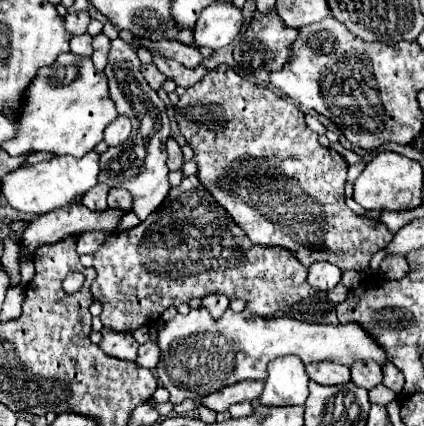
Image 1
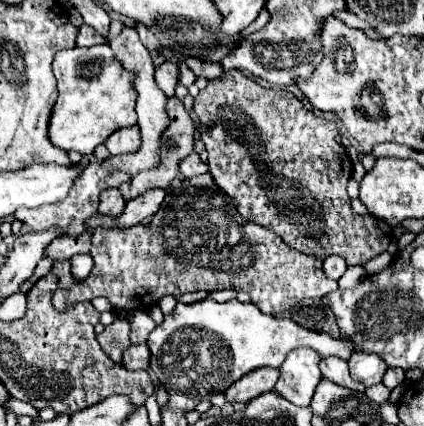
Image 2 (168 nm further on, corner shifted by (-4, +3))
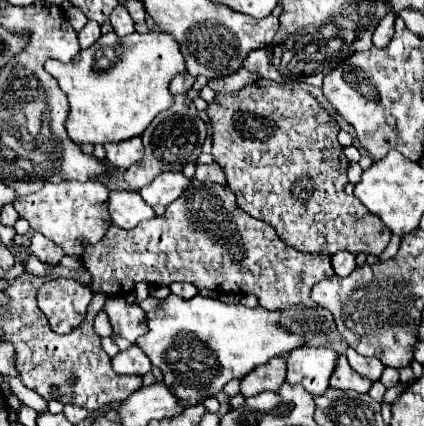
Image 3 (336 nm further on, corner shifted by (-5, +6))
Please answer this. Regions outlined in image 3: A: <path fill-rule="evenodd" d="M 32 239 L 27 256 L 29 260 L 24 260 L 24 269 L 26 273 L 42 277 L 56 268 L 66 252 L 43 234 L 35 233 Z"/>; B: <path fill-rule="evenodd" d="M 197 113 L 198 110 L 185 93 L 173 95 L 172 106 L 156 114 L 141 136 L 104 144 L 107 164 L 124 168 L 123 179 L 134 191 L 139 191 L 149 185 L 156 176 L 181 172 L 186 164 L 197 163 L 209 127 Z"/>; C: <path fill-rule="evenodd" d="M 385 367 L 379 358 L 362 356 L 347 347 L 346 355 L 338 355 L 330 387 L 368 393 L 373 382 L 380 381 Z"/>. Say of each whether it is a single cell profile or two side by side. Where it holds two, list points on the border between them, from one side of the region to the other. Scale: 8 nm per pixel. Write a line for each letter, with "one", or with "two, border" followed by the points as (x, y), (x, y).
A: two, border (29, 255), (34, 255), (43, 261), (55, 265)
B: two, border (140, 136), (143, 153), (136, 162), (125, 169)
C: two, border (346, 355), (347, 362), (360, 375), (373, 381)

